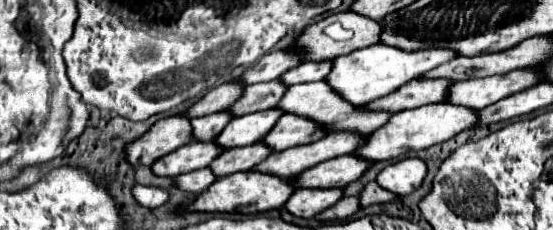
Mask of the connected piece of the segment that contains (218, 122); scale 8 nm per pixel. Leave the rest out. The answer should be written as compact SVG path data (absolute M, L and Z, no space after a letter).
M229 110L217 112L217 114L209 114L209 116L201 116L201 118L193 118L191 126L193 126L193 138L201 140L201 142L209 142L215 140L217 134L221 134L221 130L233 120L233 114Z

